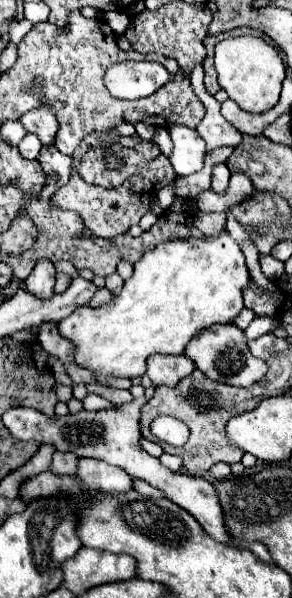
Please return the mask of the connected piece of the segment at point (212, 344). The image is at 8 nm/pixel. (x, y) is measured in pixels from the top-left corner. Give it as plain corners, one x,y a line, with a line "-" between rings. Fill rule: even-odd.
233,323
213,324
193,336
193,340
185,348
185,356
195,362
195,366
211,380
223,382
223,384
233,384
233,386
251,386
261,376
265,376
265,362
257,360
249,352
248,341
245,333

